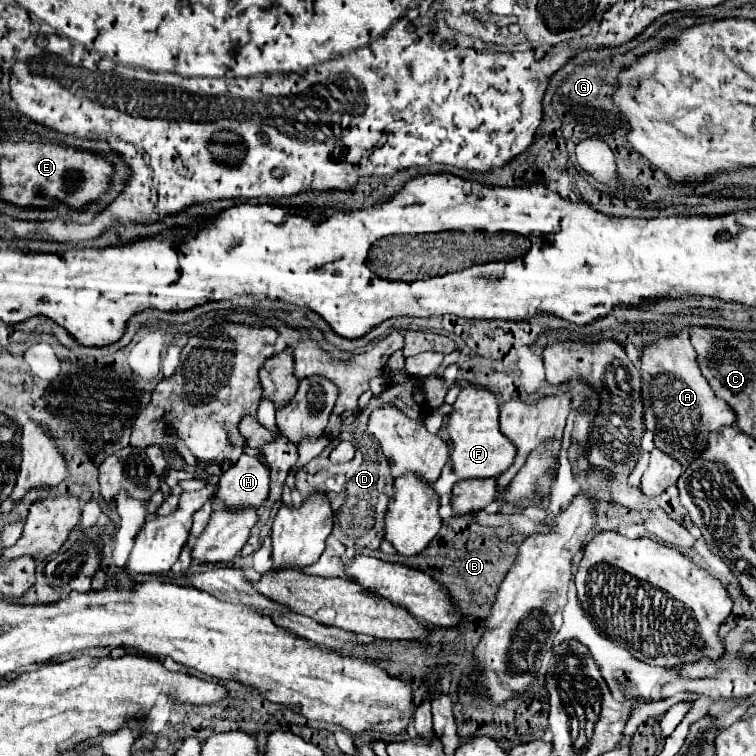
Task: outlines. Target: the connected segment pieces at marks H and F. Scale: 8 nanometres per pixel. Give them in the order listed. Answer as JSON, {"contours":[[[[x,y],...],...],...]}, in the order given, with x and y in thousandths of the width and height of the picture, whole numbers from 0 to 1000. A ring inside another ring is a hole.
{"contours":[[[[321,601],[292,627],[287,667],[300,672],[343,672],[356,653],[356,619],[340,603]]],[[[620,508],[607,519],[591,558],[591,571],[599,585],[599,622],[607,632],[657,632],[684,603],[681,587],[660,569],[660,537],[655,534],[655,521],[644,513]]]]}

